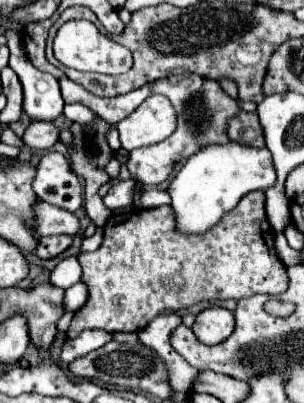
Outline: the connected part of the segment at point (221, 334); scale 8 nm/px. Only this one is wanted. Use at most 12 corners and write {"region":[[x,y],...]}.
{"region":[[221,306],[197,314],[193,332],[219,344],[235,330],[233,312]]}

